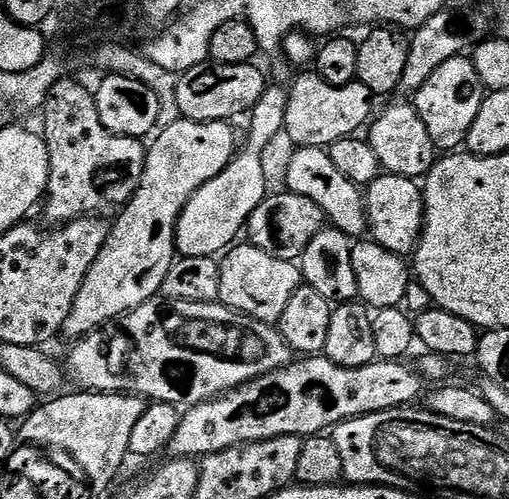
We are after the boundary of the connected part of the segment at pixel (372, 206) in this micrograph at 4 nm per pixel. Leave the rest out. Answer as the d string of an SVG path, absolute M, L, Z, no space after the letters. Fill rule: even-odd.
M384 171L375 177L363 190L364 210L368 216L368 233L371 240L377 241L386 251L394 251L399 257L407 258L419 244L424 230L424 190L413 178L394 175Z

